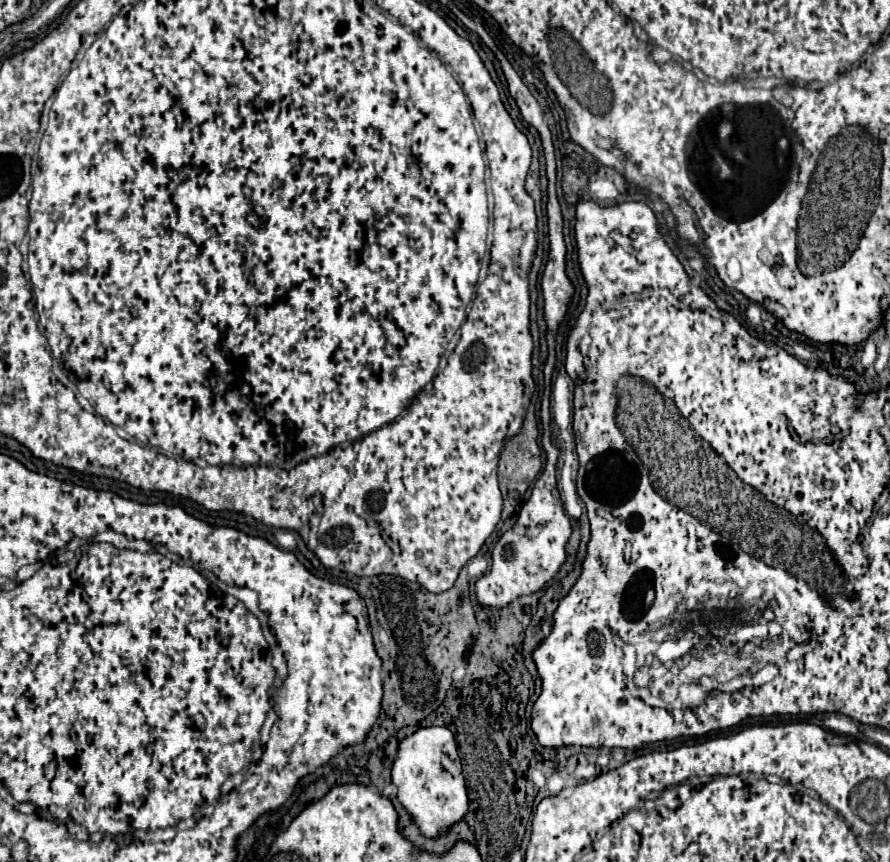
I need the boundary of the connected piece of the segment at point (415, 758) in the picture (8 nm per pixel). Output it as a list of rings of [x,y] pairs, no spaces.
[[[420,727],[410,737],[404,737],[392,765],[392,783],[398,785],[400,803],[414,817],[426,837],[438,837],[468,811],[462,763],[454,735],[448,727]]]

